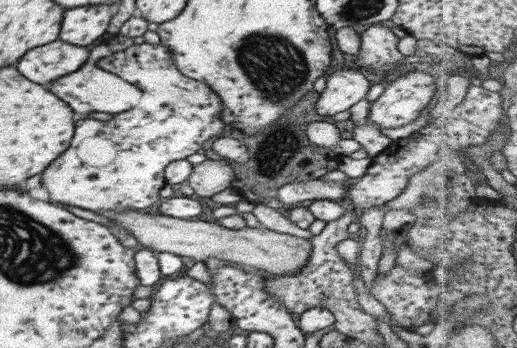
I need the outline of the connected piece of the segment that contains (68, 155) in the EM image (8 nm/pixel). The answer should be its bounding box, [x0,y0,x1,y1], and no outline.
[40,44,225,212]

